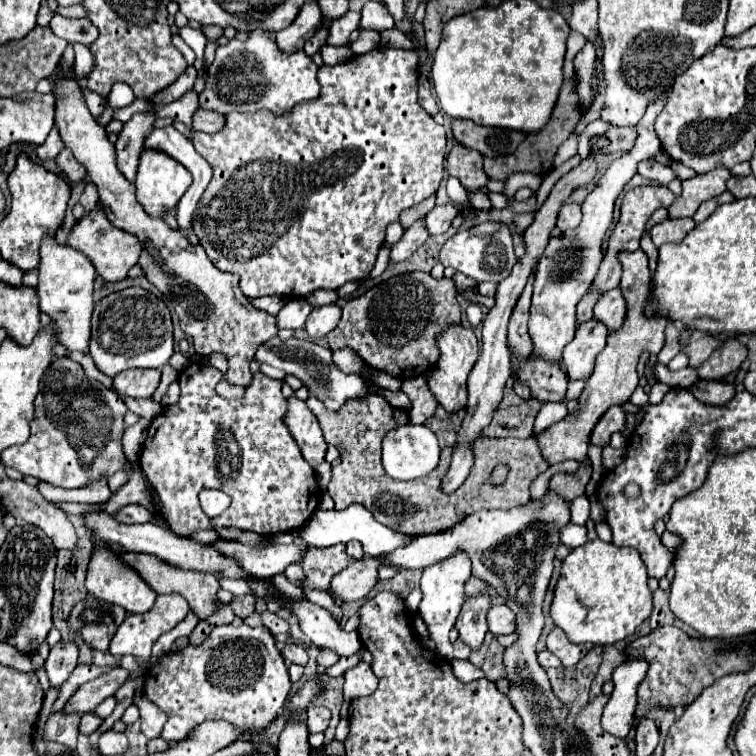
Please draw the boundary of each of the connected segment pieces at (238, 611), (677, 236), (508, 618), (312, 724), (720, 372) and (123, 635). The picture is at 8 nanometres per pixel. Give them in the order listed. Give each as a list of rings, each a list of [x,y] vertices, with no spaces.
[[[246,595],[246,597],[242,597],[242,599],[230,601],[229,605],[232,607],[232,611],[234,611],[234,615],[236,615],[236,617],[246,619],[248,615],[252,615],[252,613],[254,613],[254,603],[256,603],[256,597]]]
[[[686,217],[686,219],[666,219],[658,225],[654,225],[650,229],[650,237],[654,241],[656,247],[664,245],[664,243],[678,243],[684,239],[684,235],[694,227],[694,219]]]
[[[494,603],[488,611],[488,625],[494,635],[514,633],[516,631],[516,615],[506,603]]]
[[[308,707],[308,729],[310,733],[318,733],[324,731],[330,723],[330,711],[326,707]]]
[[[736,339],[726,341],[698,367],[698,379],[724,379],[728,373],[734,373],[740,367],[746,353],[748,349]]]
[[[160,595],[150,611],[138,613],[138,615],[128,615],[124,619],[124,623],[118,627],[116,635],[110,641],[110,653],[118,655],[118,657],[134,655],[134,657],[140,657],[142,661],[148,661],[150,659],[150,649],[152,649],[154,641],[162,633],[168,633],[170,629],[174,629],[186,617],[188,611],[190,611],[190,607],[188,607],[184,597],[180,597],[180,595]]]

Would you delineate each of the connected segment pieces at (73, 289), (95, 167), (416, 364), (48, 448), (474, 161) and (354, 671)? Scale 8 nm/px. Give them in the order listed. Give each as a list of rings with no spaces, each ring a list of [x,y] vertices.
[[[46,235],[40,245],[40,281],[38,281],[38,297],[40,309],[50,315],[56,323],[56,335],[64,347],[70,351],[88,353],[88,339],[90,339],[90,317],[94,311],[92,301],[92,283],[96,277],[96,269],[92,261],[72,249],[70,245],[60,245],[54,237]]]
[[[62,79],[58,83],[56,97],[56,127],[60,131],[60,137],[64,145],[74,153],[74,157],[84,163],[88,179],[96,183],[100,203],[104,203],[106,215],[112,225],[140,239],[142,255],[138,263],[144,269],[148,281],[170,299],[174,311],[180,317],[182,331],[194,341],[196,353],[200,357],[216,351],[224,353],[230,365],[226,379],[232,385],[246,387],[252,379],[250,361],[258,345],[276,337],[278,333],[276,317],[266,311],[254,309],[240,293],[238,277],[216,269],[200,245],[190,245],[180,231],[170,229],[162,219],[150,217],[144,211],[144,207],[136,201],[134,185],[124,175],[120,175],[116,167],[116,149],[106,137],[106,129],[98,125],[90,111],[84,107],[76,79]]]
[[[424,271],[396,275],[374,285],[364,295],[346,301],[340,323],[326,335],[328,345],[332,351],[352,347],[364,363],[388,371],[398,379],[424,375],[440,357],[440,351],[436,351],[436,333],[444,331],[450,317],[460,317],[456,295],[452,279],[434,279]]]
[[[58,357],[52,361],[40,383],[40,399],[36,397],[32,435],[28,443],[8,447],[2,463],[24,475],[66,489],[84,487],[90,481],[114,475],[118,469],[132,471],[134,465],[130,465],[122,453],[126,411],[124,399],[114,389],[90,381],[80,363],[74,363],[68,357]]]
[[[456,141],[446,159],[446,169],[448,169],[448,175],[458,177],[466,189],[480,189],[488,181],[482,169],[482,161],[484,157],[478,151],[468,149]]]
[[[364,661],[358,663],[356,667],[348,669],[344,673],[344,679],[346,679],[346,683],[344,683],[344,702],[340,710],[341,719],[349,716],[348,708],[352,699],[370,695],[378,687],[378,677],[374,675],[372,667],[368,663],[364,663]]]

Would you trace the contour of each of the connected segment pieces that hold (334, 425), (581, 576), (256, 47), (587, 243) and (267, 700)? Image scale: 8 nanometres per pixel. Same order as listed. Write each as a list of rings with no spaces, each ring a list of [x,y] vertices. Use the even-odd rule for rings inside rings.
[[[310,395],[308,407],[318,417],[320,427],[324,431],[326,443],[338,447],[340,451],[340,465],[332,467],[332,481],[328,485],[328,493],[334,499],[334,509],[346,509],[352,503],[364,505],[382,525],[390,527],[396,533],[402,535],[434,535],[452,529],[456,523],[462,523],[468,515],[480,509],[512,509],[526,505],[530,501],[530,483],[548,469],[548,463],[540,455],[540,447],[534,437],[530,439],[476,439],[470,443],[474,451],[474,467],[468,475],[468,479],[456,489],[454,493],[442,491],[442,479],[448,473],[450,457],[452,457],[452,445],[444,447],[438,466],[424,475],[422,479],[400,481],[392,479],[380,459],[380,447],[382,437],[388,433],[388,417],[396,417],[402,413],[400,409],[394,409],[388,401],[376,399],[350,399],[340,413],[324,411],[324,405]],[[496,465],[506,465],[508,477],[502,485],[492,485],[490,475]]]
[[[602,539],[588,541],[582,547],[576,547],[562,561],[562,573],[554,589],[550,617],[572,643],[590,643],[590,645],[610,645],[632,637],[642,621],[652,613],[652,591],[646,585],[648,573],[640,553],[634,547],[616,547]]]
[[[252,31],[246,41],[234,37],[216,49],[216,59],[208,69],[206,87],[200,93],[200,109],[212,109],[224,115],[232,111],[252,113],[258,109],[270,109],[272,113],[282,115],[296,103],[320,95],[316,73],[316,63],[304,51],[280,51],[270,31]]]
[[[670,87],[664,89],[646,109],[644,117],[638,121],[636,131],[638,139],[634,147],[628,151],[628,155],[622,155],[620,159],[612,161],[610,167],[602,173],[596,187],[588,193],[584,205],[582,205],[582,223],[574,229],[566,229],[562,235],[552,237],[548,245],[544,247],[544,253],[540,257],[540,263],[536,265],[536,283],[534,283],[534,295],[532,295],[532,307],[530,307],[530,337],[534,343],[534,355],[540,355],[548,361],[560,361],[564,345],[574,337],[576,331],[576,305],[582,299],[582,295],[588,291],[592,279],[596,277],[596,271],[600,267],[600,261],[604,259],[602,241],[612,225],[612,209],[614,201],[624,189],[624,185],[636,175],[636,167],[640,161],[652,159],[660,151],[660,139],[654,131],[654,121],[662,113]]]
[[[222,625],[216,627],[208,639],[200,645],[188,645],[184,651],[168,653],[148,669],[144,675],[144,693],[152,703],[166,711],[168,721],[164,725],[162,737],[170,743],[184,741],[200,723],[212,719],[224,719],[242,731],[264,731],[268,725],[282,713],[284,701],[288,699],[292,681],[288,677],[288,667],[282,659],[282,653],[276,647],[274,637],[266,627],[248,627],[248,625]]]

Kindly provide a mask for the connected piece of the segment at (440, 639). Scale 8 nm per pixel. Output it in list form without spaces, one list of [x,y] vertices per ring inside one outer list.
[[[452,555],[452,559],[446,559],[442,563],[434,563],[432,567],[424,569],[424,573],[422,573],[422,581],[420,581],[422,601],[418,605],[418,615],[426,623],[428,637],[436,643],[438,655],[442,655],[448,661],[454,659],[452,643],[448,641],[448,633],[454,627],[454,621],[456,621],[460,607],[464,603],[464,581],[468,579],[470,573],[472,573],[472,569],[470,569],[468,555]]]

